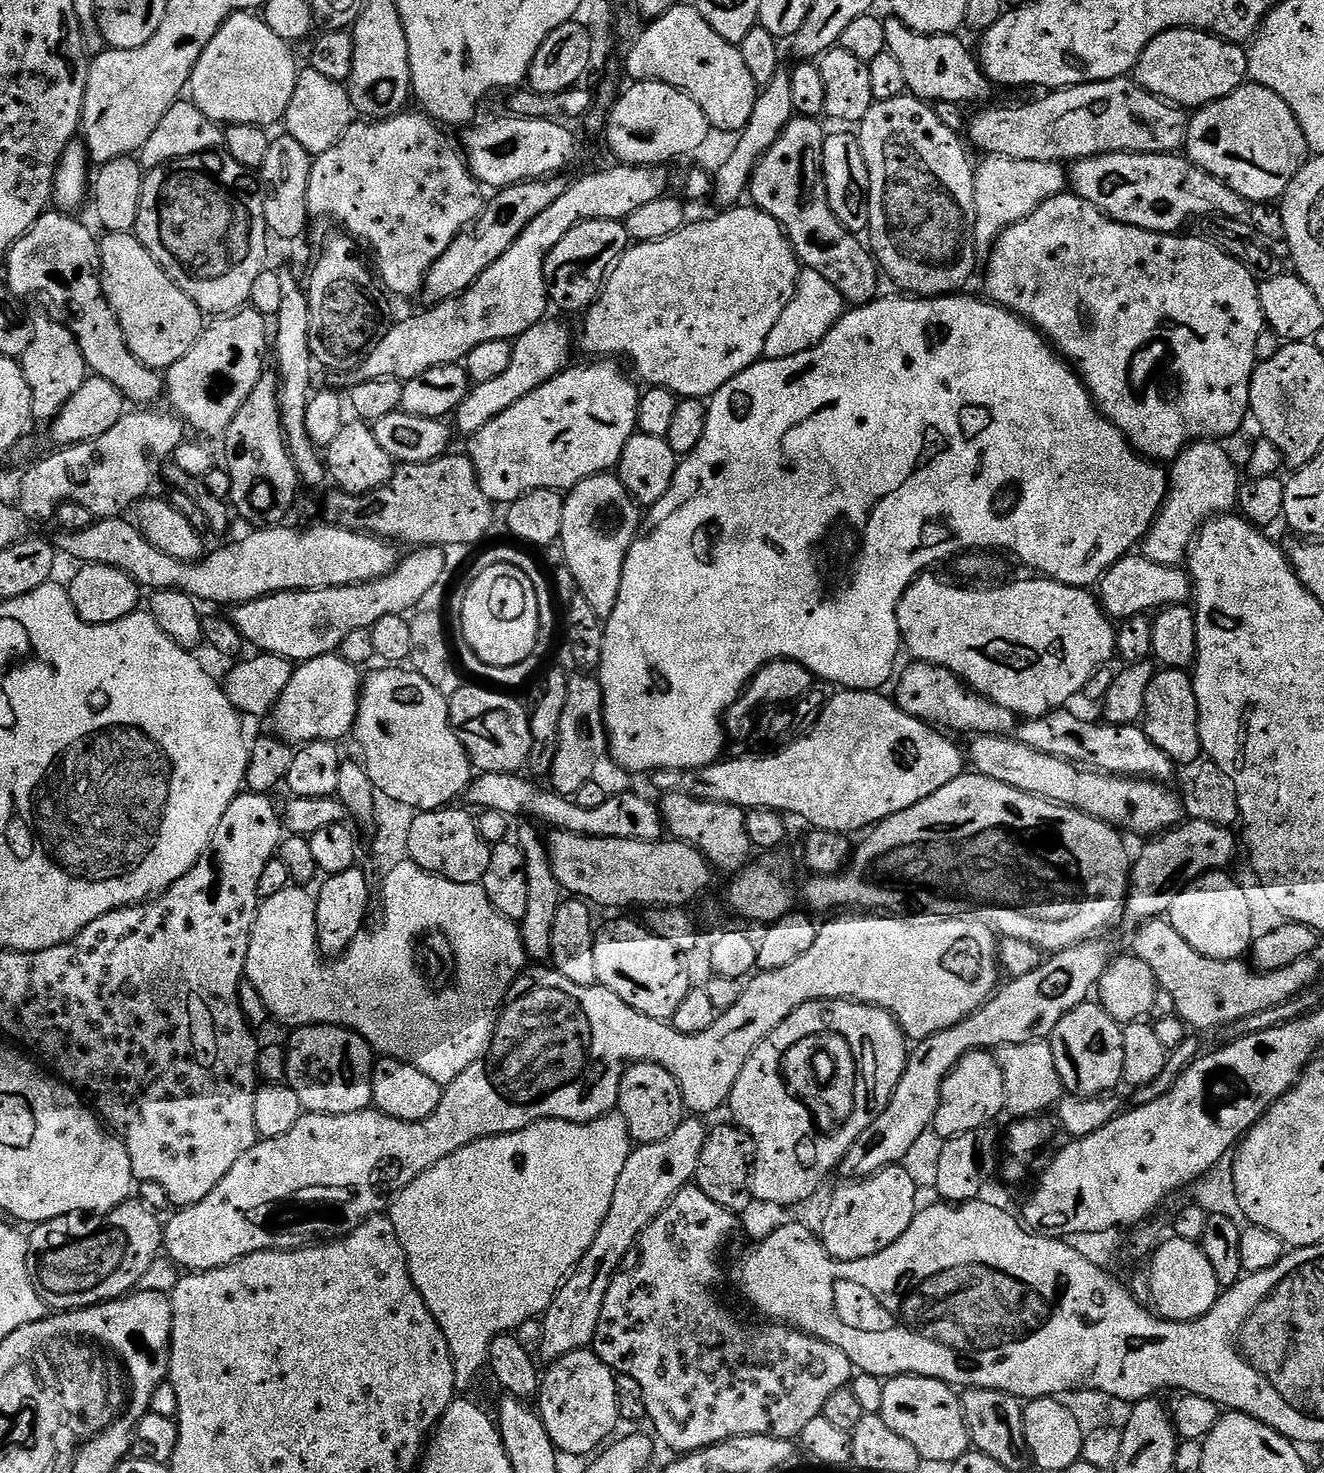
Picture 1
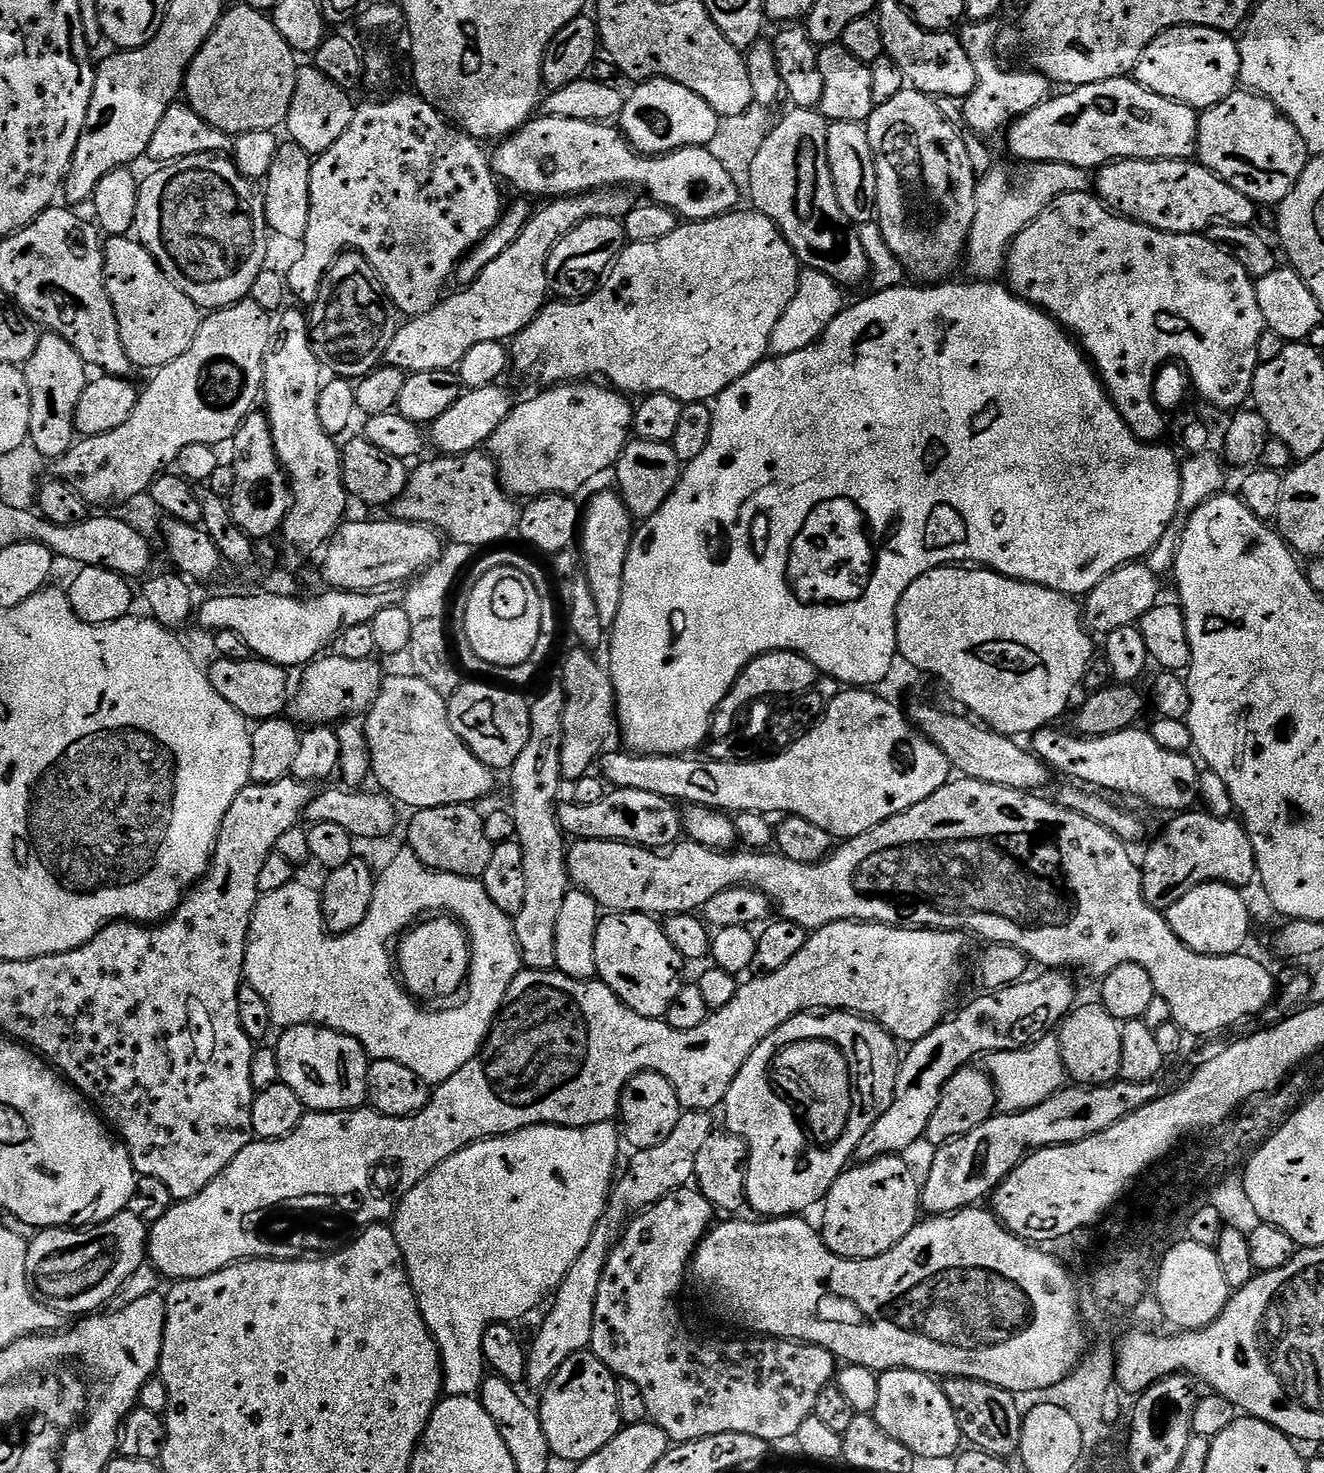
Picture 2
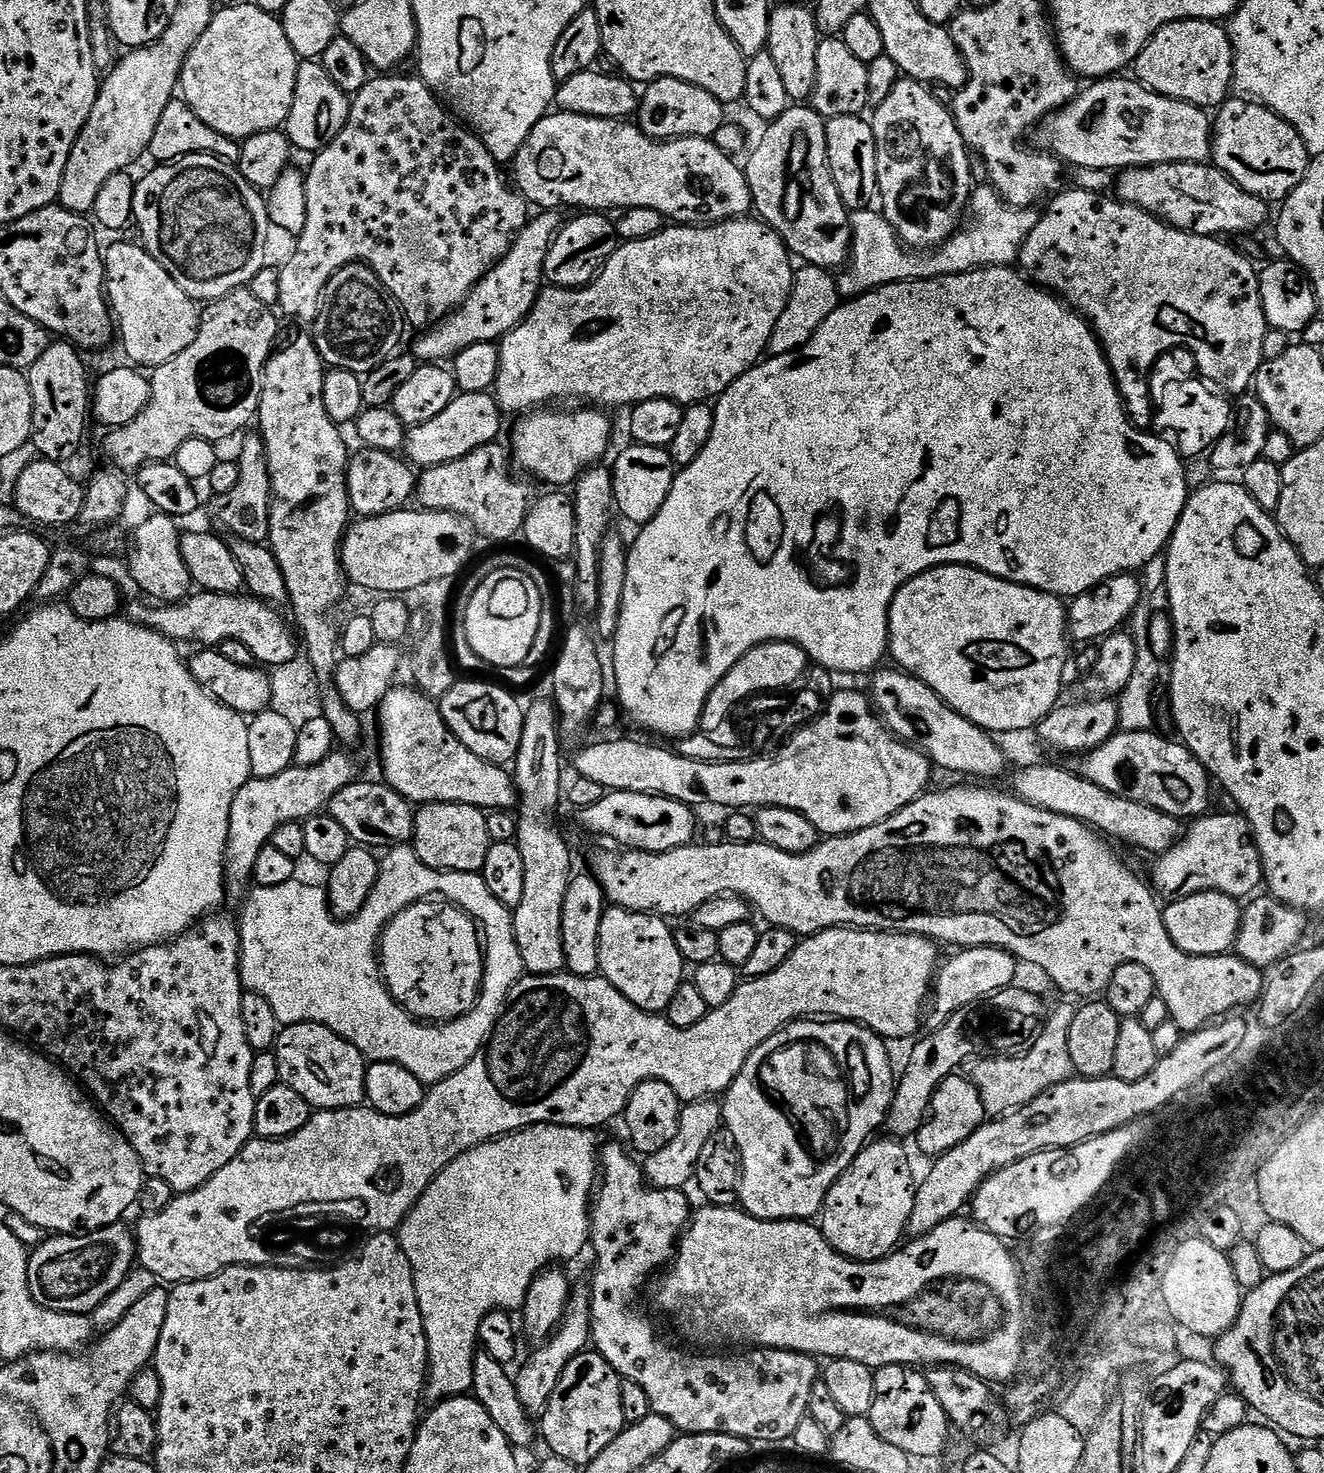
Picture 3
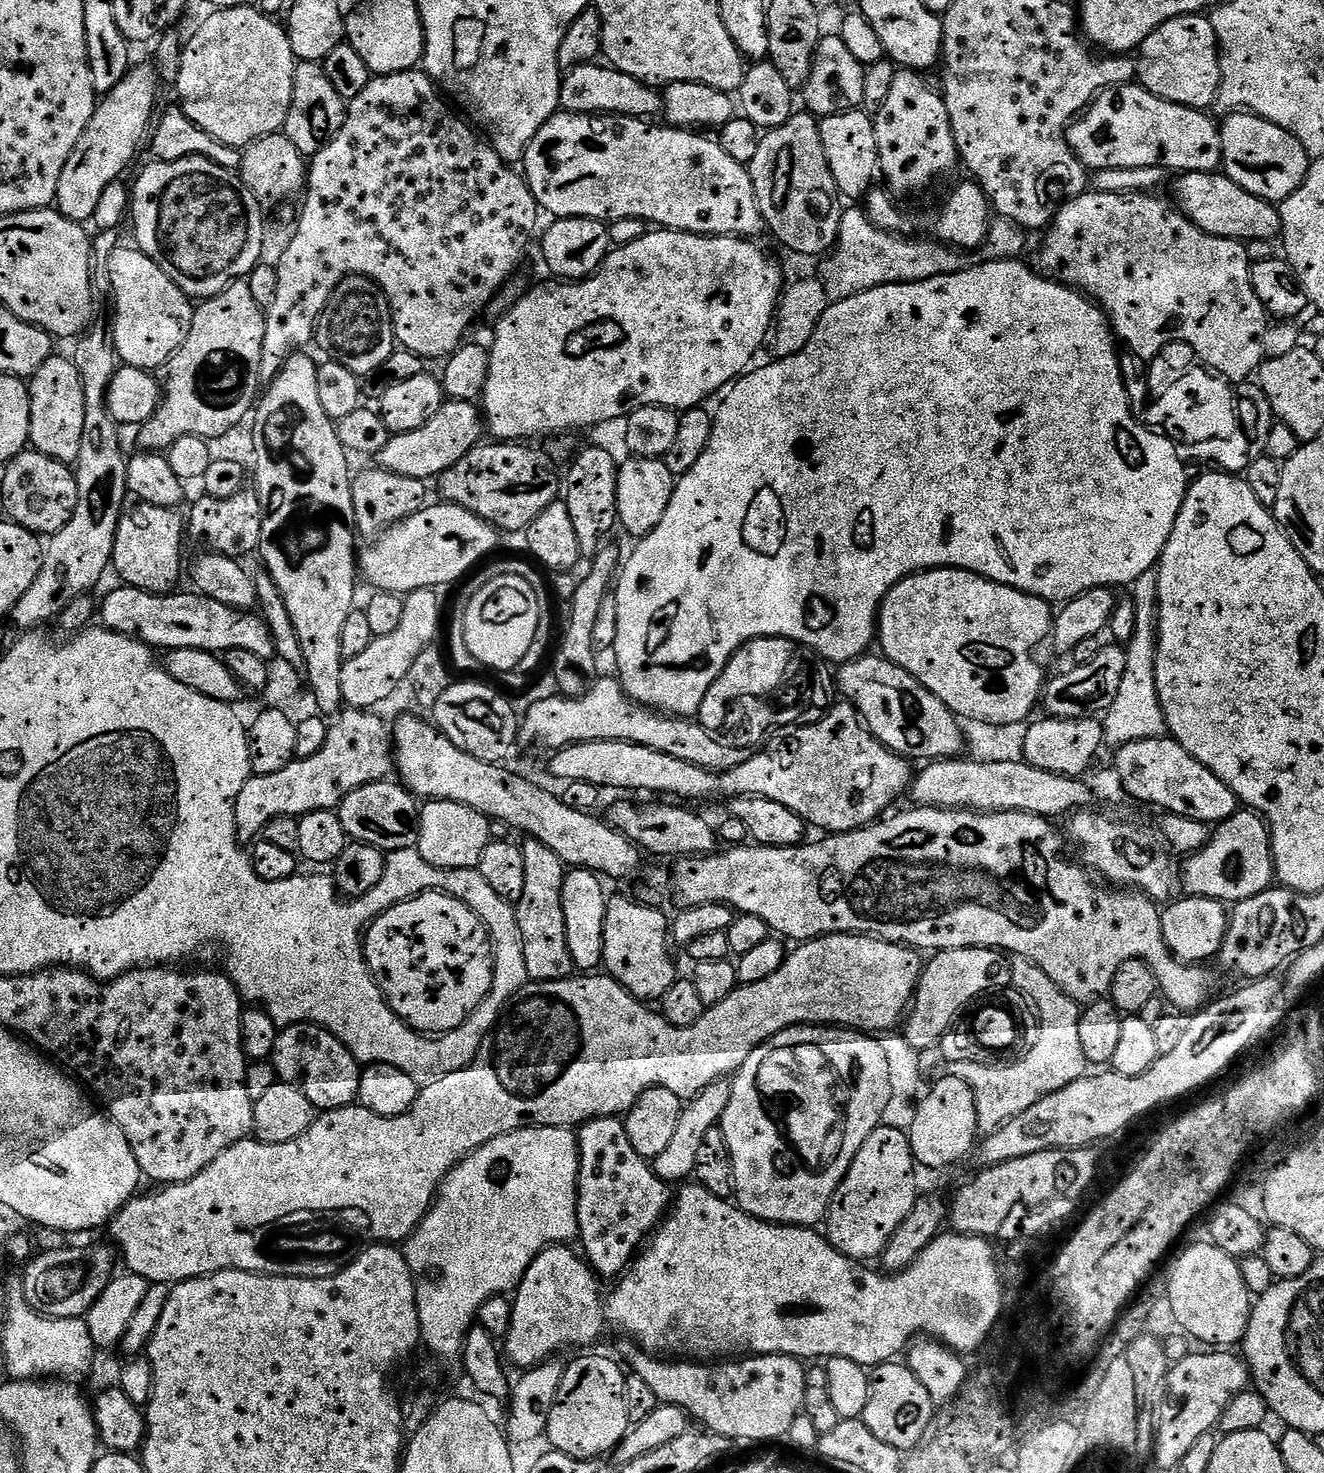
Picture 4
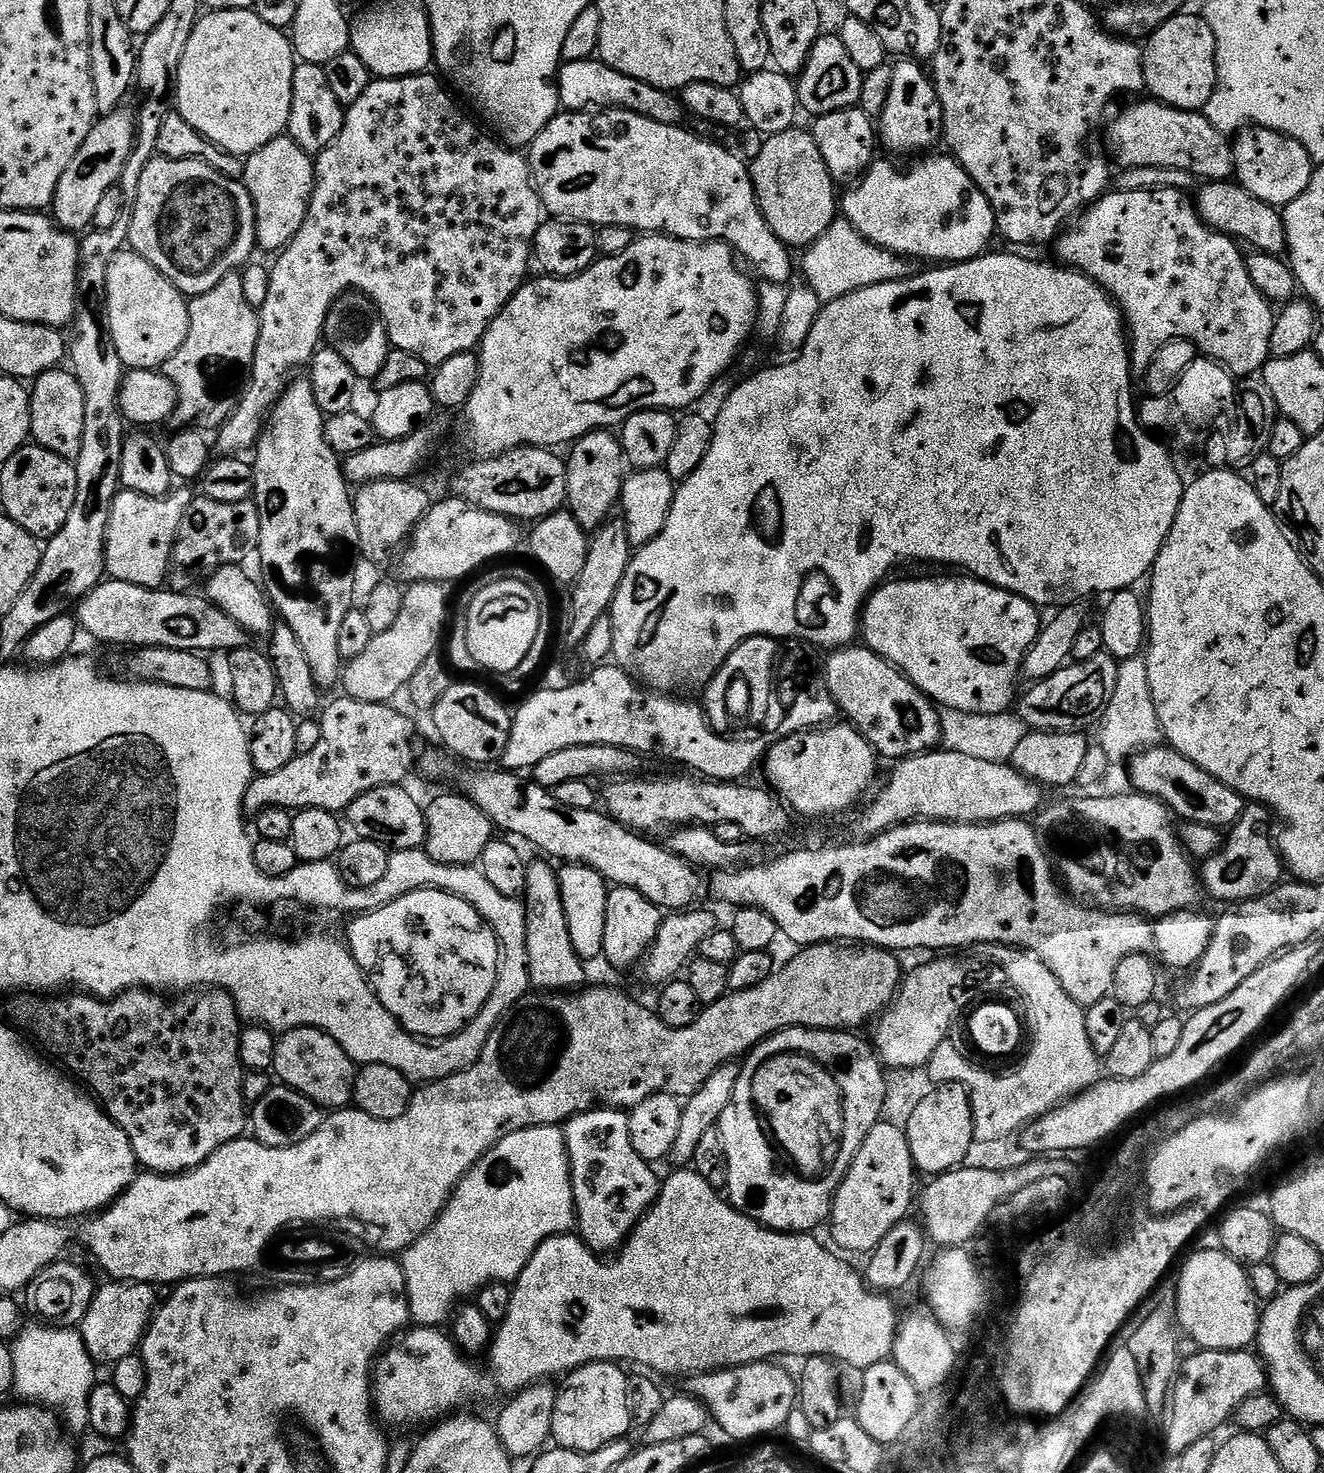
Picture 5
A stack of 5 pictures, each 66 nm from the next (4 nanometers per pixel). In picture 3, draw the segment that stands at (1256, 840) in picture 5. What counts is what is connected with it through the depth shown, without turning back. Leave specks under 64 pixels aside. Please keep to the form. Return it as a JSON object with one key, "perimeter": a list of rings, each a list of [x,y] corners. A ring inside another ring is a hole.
{"perimeter":[[[1236,810],[1231,811],[1224,812],[1221,816],[1209,814],[1193,819],[1187,825],[1180,842],[1170,850],[1159,853],[1157,860],[1160,861],[1153,866],[1152,880],[1150,879],[1151,887],[1157,897],[1179,898],[1194,895],[1198,892],[1221,892],[1235,898],[1248,898],[1257,891],[1257,889],[1255,890],[1256,887],[1261,887],[1264,867],[1260,861],[1260,851],[1256,845],[1256,840],[1252,836],[1252,828],[1243,814]]]}

